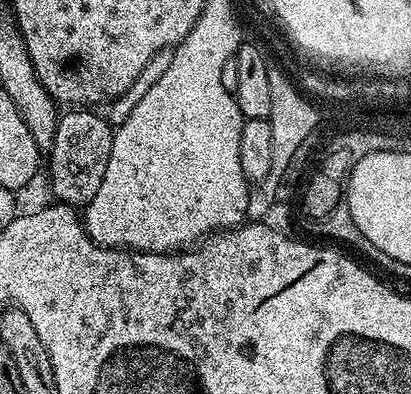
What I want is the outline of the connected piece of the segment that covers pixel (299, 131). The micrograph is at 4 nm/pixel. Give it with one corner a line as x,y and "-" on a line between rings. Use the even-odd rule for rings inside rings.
270,66
273,73
273,93
271,95
271,113
268,121
271,125
271,173
263,180
254,182
249,189
247,201
247,216
250,220
261,221
266,218
265,214
273,207
277,199
277,190
281,187
281,174
289,167
289,162
297,155
297,150
309,139
309,134
317,131
314,122
314,114
318,108
309,104
301,96
301,91
285,76
280,66

